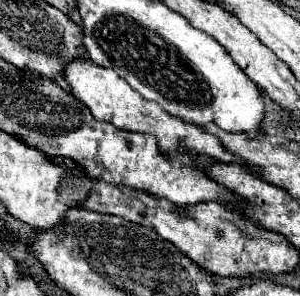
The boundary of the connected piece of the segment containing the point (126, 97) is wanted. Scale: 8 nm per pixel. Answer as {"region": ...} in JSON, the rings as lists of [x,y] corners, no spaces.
{"region":[[[73,58],[73,62],[69,62],[65,66],[63,74],[65,74],[65,80],[71,88],[71,94],[77,100],[81,100],[97,120],[105,120],[121,130],[153,134],[157,138],[157,144],[161,146],[161,152],[165,152],[165,154],[175,152],[179,148],[185,148],[189,152],[207,154],[207,156],[221,160],[221,162],[239,162],[237,156],[229,154],[221,146],[217,136],[203,132],[195,124],[187,124],[187,122],[173,118],[171,114],[167,114],[165,110],[161,110],[161,106],[157,106],[153,102],[145,102],[145,98],[141,98],[141,94],[137,94],[137,90],[133,90],[125,80],[117,78],[117,74],[113,70],[105,70],[103,66],[89,62],[89,58]]]}

